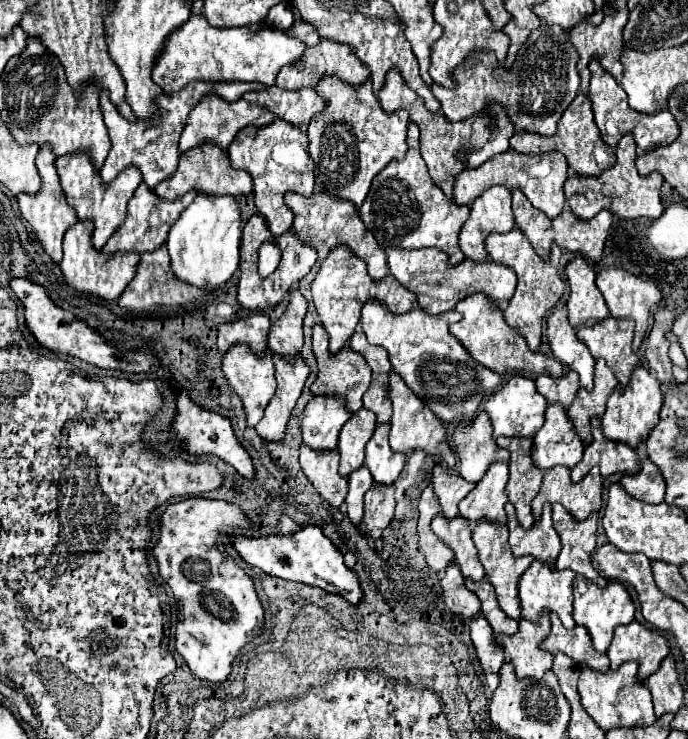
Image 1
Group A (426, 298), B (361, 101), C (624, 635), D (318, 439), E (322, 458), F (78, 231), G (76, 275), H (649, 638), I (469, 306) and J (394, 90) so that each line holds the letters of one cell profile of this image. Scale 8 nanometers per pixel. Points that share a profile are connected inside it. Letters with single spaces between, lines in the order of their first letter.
A
B
C H
D
E
F G
I
J

